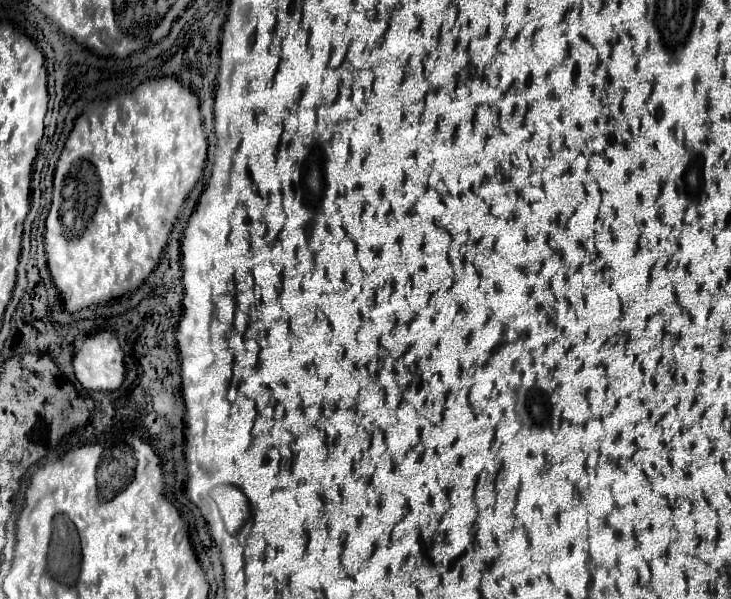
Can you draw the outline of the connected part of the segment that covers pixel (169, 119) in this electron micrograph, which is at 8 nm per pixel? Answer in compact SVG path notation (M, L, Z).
M165 76L159 80L147 80L133 94L118 94L110 99L93 102L89 108L85 108L79 114L73 130L67 136L65 148L59 156L59 162L57 162L55 182L53 182L53 204L51 204L51 210L47 216L47 230L45 230L45 254L47 254L49 274L59 290L59 296L63 300L63 308L67 312L79 312L89 306L107 304L115 298L135 292L147 280L147 276L159 264L161 252L169 242L169 234L171 234L171 228L179 216L179 210L181 210L183 202L187 200L189 192L195 188L195 184L203 176L205 164L207 164L207 136L203 130L199 100L189 88L181 86L181 82L177 78Z

